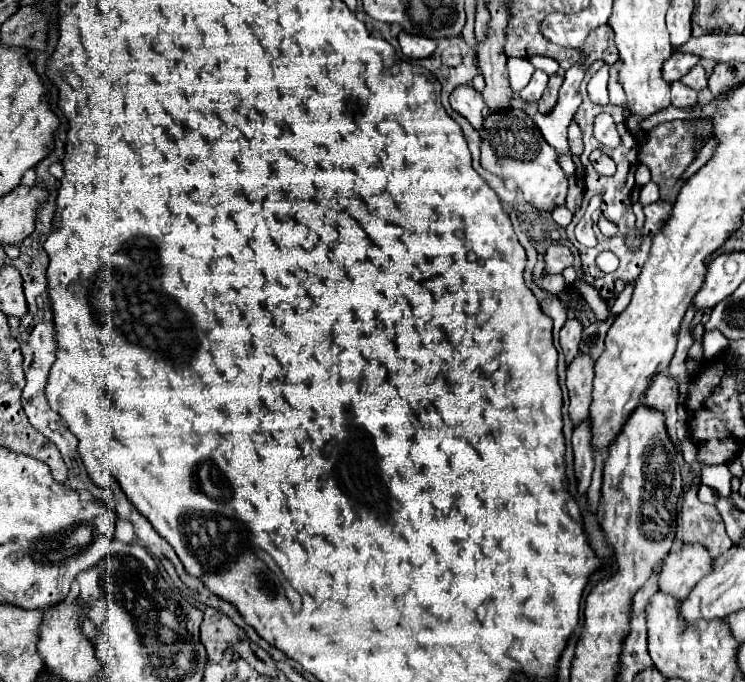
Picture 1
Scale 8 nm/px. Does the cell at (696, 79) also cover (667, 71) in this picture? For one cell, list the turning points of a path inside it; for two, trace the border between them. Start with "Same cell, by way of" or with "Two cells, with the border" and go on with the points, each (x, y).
Two cells, with the border (681, 80), (681, 77), (683, 77), (685, 73), (688, 73), (691, 67), (697, 66), (698, 64)

